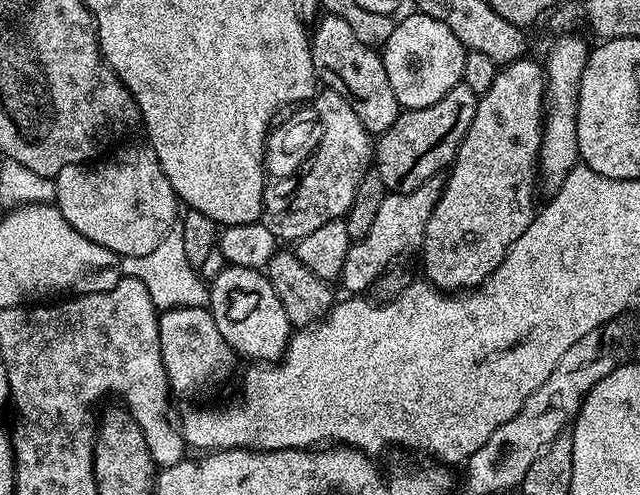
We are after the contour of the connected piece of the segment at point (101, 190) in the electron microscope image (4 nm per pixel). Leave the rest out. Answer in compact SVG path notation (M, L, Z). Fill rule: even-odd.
M141 143L134 144L131 148L119 147L109 158L102 158L97 162L64 166L64 170L60 170L60 174L53 177L54 200L60 214L64 214L69 224L80 230L80 234L84 234L84 238L112 250L120 258L149 254L180 216L178 195L172 190L149 143Z

